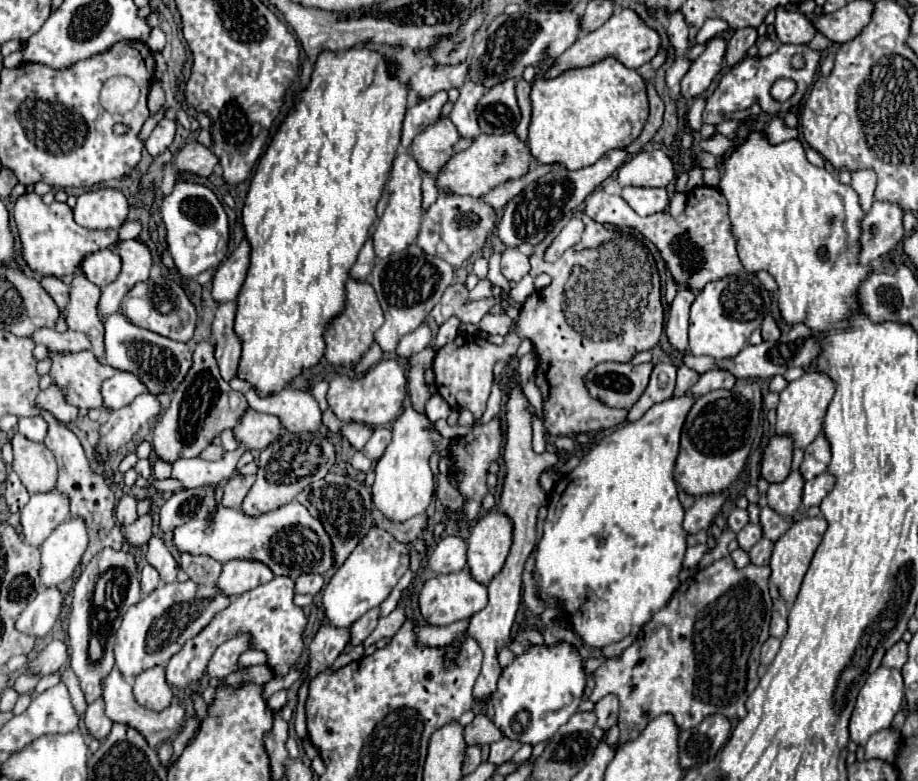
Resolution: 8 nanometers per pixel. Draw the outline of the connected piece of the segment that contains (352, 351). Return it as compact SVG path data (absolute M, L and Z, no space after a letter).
M348 278L346 282L346 306L344 310L332 318L324 330L326 340L326 360L334 366L352 364L362 358L362 354L368 350L368 346L374 342L374 332L382 326L384 316L382 308L378 306L374 288L370 282L354 282L354 278Z

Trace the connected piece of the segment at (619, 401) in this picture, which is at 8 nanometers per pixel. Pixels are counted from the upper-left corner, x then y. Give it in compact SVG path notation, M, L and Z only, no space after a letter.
M604 362L592 368L584 382L594 398L606 402L612 408L630 410L644 394L652 368L652 362L644 362L640 366Z

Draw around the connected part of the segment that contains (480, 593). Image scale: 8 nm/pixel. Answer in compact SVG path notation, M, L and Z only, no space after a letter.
M464 568L454 574L438 574L430 580L426 580L426 584L420 590L420 612L428 620L428 624L448 626L456 620L470 618L472 614L482 610L486 606L486 598L488 598L486 586L480 584L478 580L474 580L470 570Z

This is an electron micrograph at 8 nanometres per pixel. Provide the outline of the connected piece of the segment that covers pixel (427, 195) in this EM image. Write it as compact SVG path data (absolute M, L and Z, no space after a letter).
M422 174L422 210L426 212L426 208L436 200L438 192L434 186L434 180L430 174Z

